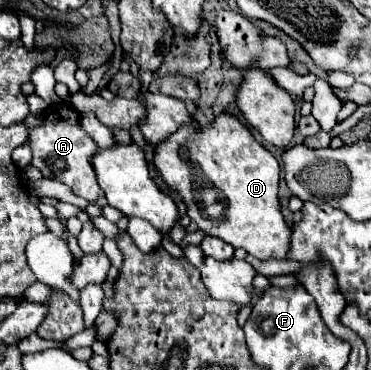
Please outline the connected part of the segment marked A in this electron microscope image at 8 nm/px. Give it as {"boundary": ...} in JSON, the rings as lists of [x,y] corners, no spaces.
{"boundary":[[[57,104],[57,110],[55,108],[47,110],[45,124],[29,132],[31,150],[33,150],[31,164],[39,168],[45,178],[53,178],[67,184],[77,196],[95,204],[95,200],[103,196],[103,190],[99,190],[99,184],[95,182],[95,172],[91,170],[91,154],[95,154],[97,144],[81,128],[79,120],[81,120],[79,112],[75,112],[69,104]]]}

